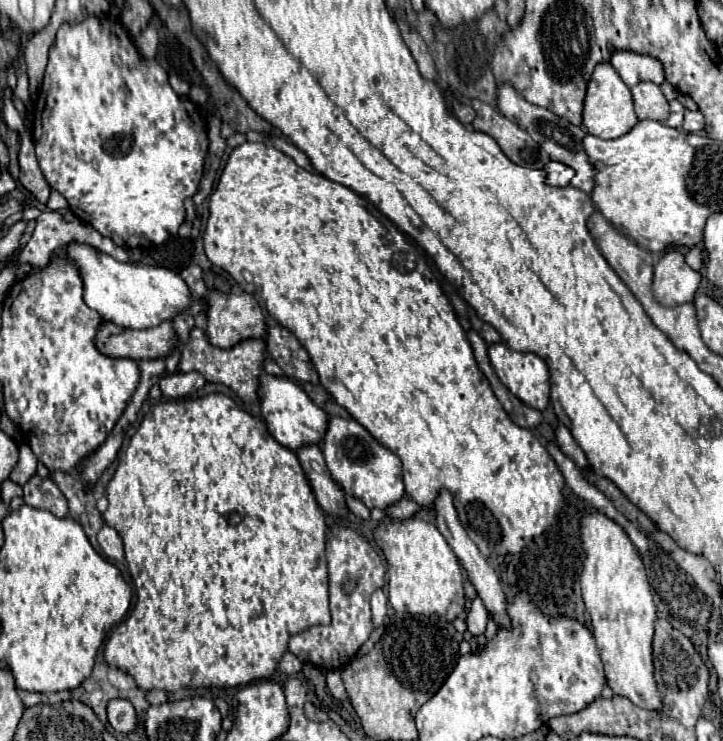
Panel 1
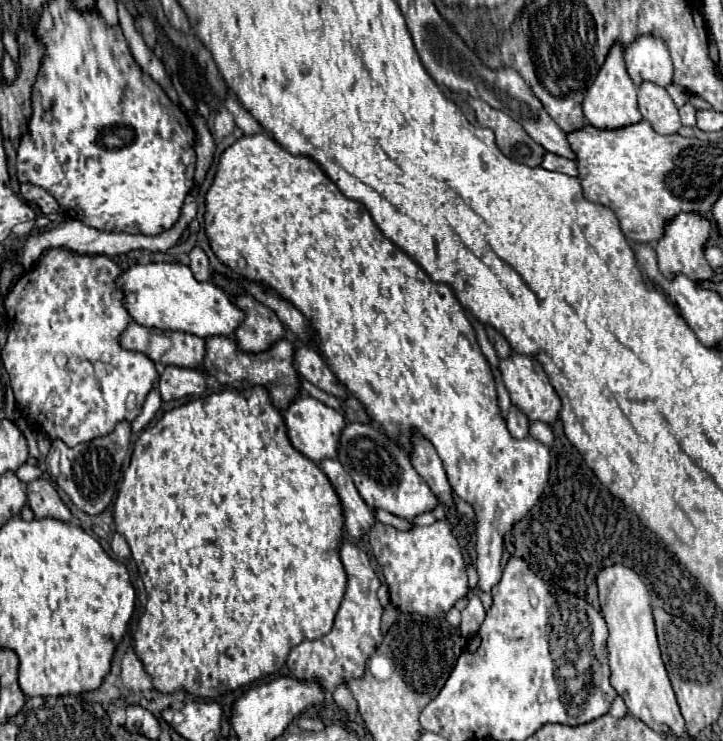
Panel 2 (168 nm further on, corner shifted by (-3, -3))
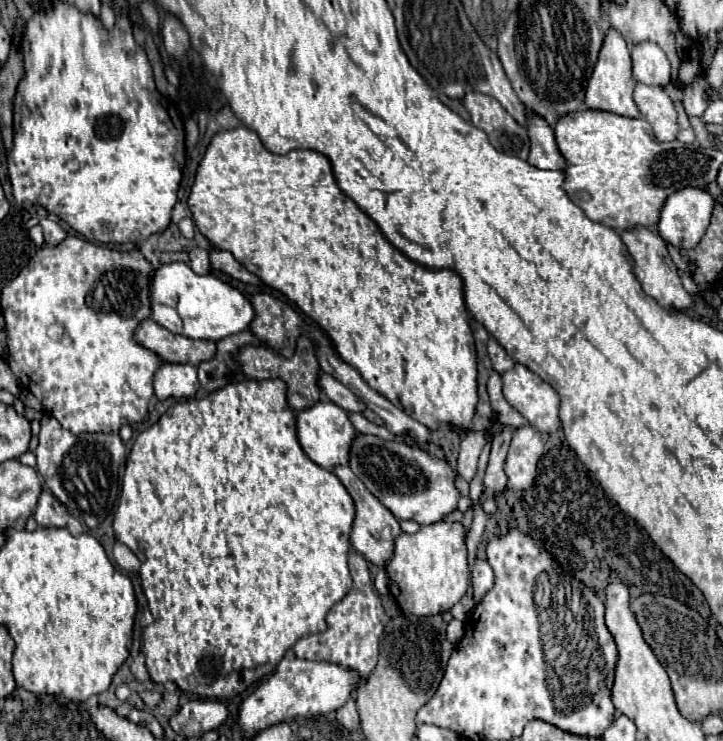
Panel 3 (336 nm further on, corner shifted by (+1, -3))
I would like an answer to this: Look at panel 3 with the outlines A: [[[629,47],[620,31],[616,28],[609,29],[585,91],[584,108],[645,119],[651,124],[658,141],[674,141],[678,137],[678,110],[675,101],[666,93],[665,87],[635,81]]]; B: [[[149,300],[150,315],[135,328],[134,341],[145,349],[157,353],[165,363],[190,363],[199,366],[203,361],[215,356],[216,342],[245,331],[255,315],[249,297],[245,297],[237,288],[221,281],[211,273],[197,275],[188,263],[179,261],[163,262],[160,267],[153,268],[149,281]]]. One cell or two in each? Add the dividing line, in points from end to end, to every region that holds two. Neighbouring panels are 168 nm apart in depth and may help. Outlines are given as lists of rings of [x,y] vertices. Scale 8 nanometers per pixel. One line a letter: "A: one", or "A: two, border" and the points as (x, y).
A: two, border (636, 82), (633, 89), (633, 99), (640, 117)
B: two, border (148, 318), (176, 334), (183, 334), (195, 339), (208, 339), (215, 342)

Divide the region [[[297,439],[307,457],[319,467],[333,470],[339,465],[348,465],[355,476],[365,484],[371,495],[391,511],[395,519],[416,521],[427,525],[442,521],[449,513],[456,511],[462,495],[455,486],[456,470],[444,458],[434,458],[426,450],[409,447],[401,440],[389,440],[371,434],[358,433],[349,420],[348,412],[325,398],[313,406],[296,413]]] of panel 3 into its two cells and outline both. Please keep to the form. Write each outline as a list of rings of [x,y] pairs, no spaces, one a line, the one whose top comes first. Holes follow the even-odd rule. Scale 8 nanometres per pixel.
[[[325,398],[313,406],[296,413],[297,439],[307,457],[319,467],[333,470],[339,465],[348,465],[349,448],[356,436],[348,412]]]
[[[356,434],[349,448],[348,467],[399,521],[437,523],[458,509],[457,501],[462,494],[455,486],[456,470],[444,458],[434,458],[426,450],[409,447],[401,440]]]

